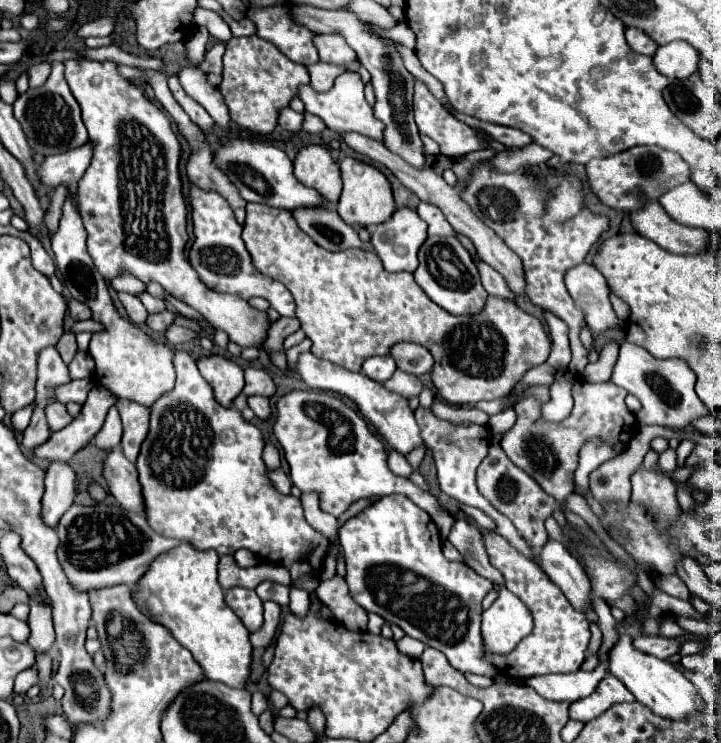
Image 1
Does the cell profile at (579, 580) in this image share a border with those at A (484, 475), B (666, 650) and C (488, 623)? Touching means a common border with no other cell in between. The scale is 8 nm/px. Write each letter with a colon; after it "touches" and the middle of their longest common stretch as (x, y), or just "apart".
A: touches (540, 545)
B: apart
C: apart

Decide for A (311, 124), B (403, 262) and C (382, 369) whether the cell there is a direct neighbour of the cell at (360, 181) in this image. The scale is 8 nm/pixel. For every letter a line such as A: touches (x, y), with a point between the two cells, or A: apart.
A: apart
B: touches (386, 219)
C: apart

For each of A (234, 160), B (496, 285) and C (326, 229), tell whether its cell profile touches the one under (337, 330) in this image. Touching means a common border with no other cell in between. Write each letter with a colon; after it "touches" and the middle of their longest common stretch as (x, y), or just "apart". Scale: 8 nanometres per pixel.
A: touches (270, 206)
B: touches (502, 297)
C: touches (324, 247)

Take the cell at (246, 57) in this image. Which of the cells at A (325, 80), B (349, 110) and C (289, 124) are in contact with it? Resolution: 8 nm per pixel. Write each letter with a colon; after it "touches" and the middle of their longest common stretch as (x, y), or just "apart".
A: touches (308, 74)
B: touches (302, 86)
C: touches (278, 114)

